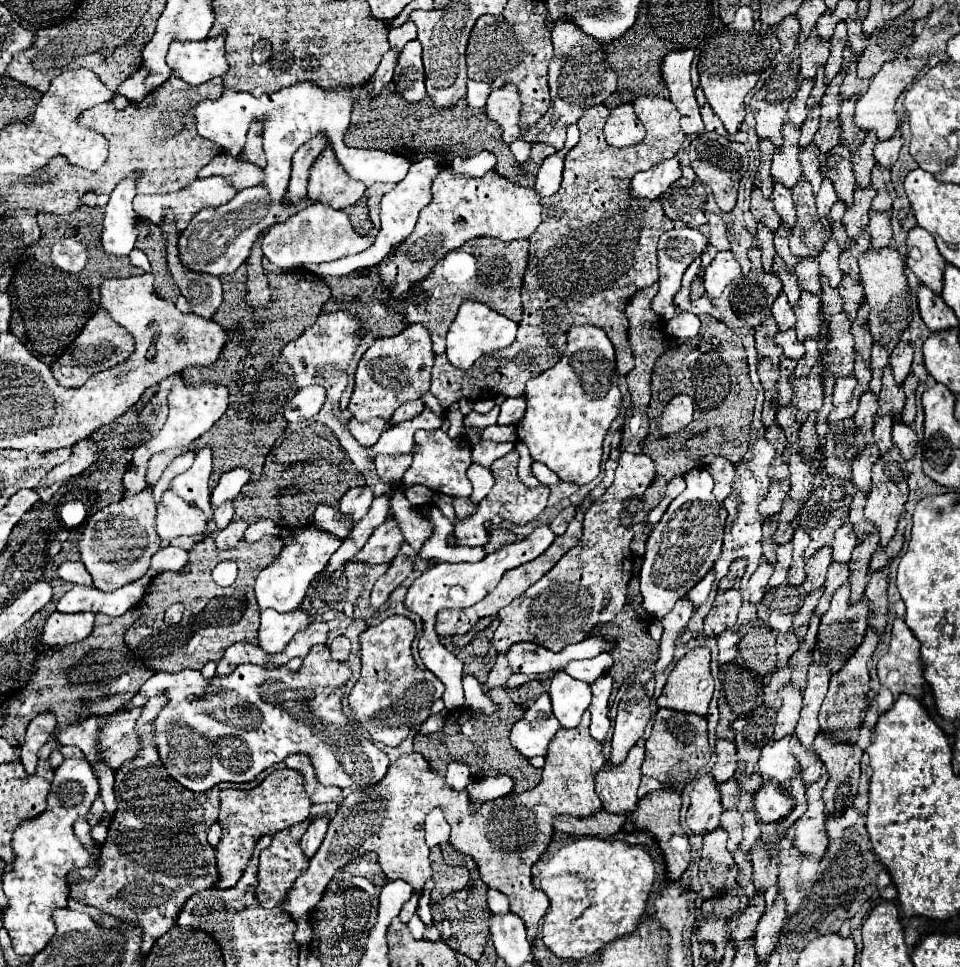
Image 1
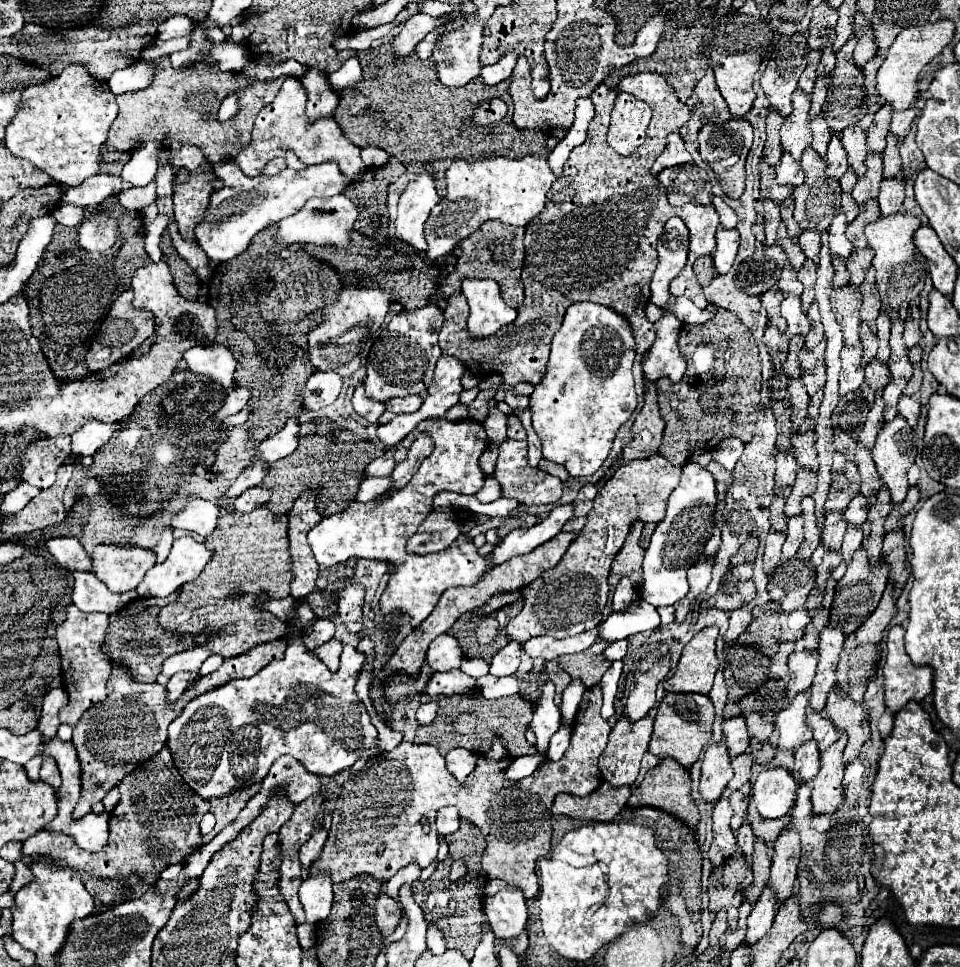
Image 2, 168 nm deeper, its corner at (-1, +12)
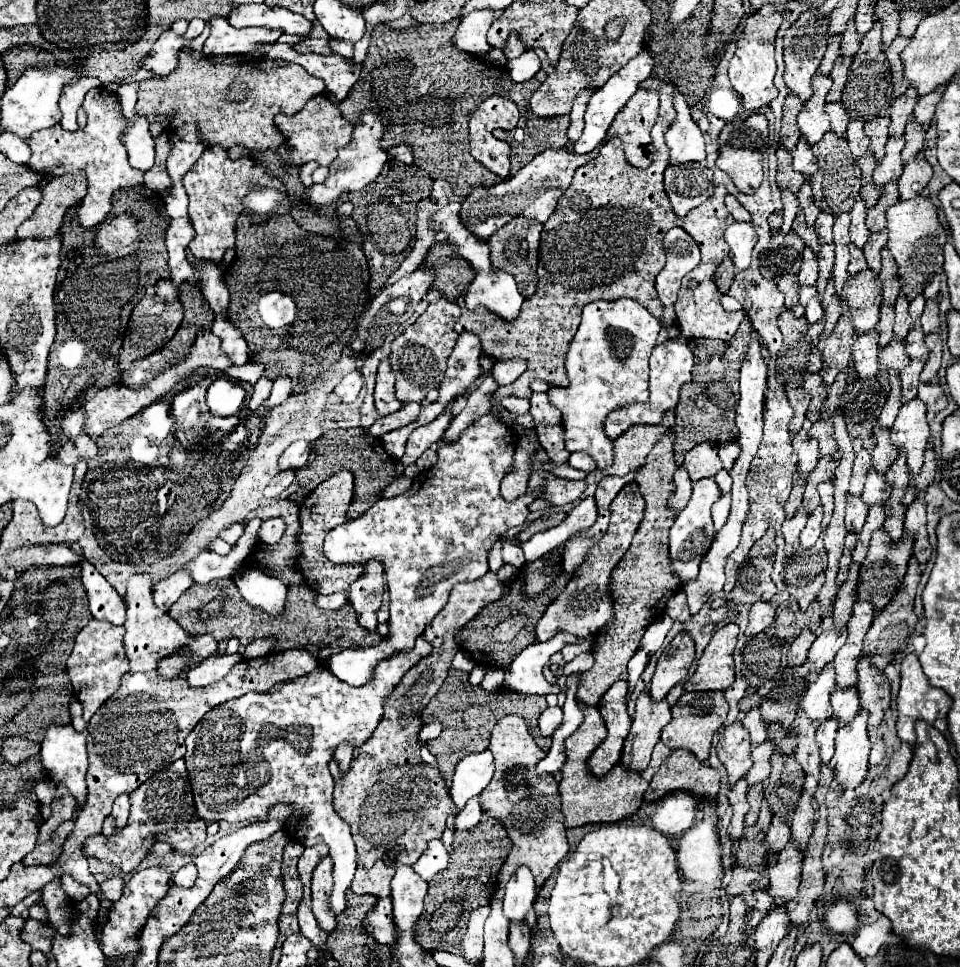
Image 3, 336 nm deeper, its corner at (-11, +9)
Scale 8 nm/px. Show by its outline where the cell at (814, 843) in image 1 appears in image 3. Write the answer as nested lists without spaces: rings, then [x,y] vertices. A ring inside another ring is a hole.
[[[859,709],[853,721],[839,727],[835,737],[835,777],[839,781],[863,781],[861,777],[867,771],[869,765],[869,731],[867,731],[867,717],[869,713],[865,709]],[[851,775],[851,779],[847,779]]]

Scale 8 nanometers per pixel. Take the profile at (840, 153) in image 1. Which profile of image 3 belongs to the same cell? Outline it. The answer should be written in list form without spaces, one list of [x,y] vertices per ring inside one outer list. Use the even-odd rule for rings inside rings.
[[[875,117],[875,119],[865,123],[865,133],[871,139],[871,147],[869,149],[875,153],[877,159],[883,159],[885,143],[889,139],[889,123],[891,123],[889,117]]]

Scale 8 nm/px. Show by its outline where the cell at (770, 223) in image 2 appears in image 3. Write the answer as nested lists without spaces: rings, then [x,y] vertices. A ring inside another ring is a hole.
[[[789,189],[783,191],[783,225],[781,225],[781,231],[783,233],[789,233],[791,231],[791,225],[793,225],[793,219],[799,211],[799,201],[797,201],[797,195],[791,193]]]

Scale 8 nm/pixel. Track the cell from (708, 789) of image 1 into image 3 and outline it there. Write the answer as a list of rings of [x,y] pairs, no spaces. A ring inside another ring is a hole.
[[[741,721],[723,727],[717,755],[729,773],[729,785],[735,785],[739,777],[743,777],[751,769],[751,747],[751,737]]]

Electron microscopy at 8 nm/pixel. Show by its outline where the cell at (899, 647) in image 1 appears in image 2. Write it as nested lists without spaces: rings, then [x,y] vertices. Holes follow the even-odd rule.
[[[891,626],[887,634],[887,660],[883,666],[885,704],[895,714],[909,700],[923,700],[933,690],[933,670],[929,666],[913,666],[905,650],[905,628]]]

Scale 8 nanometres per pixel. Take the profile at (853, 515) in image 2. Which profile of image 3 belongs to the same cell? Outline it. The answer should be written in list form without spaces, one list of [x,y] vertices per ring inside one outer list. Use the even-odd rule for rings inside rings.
[[[869,469],[867,473],[867,479],[865,479],[865,491],[863,491],[863,501],[867,505],[875,505],[875,503],[881,503],[881,501],[887,501],[891,493],[891,485],[887,485],[887,479],[885,475],[881,473],[875,473],[875,469]]]

